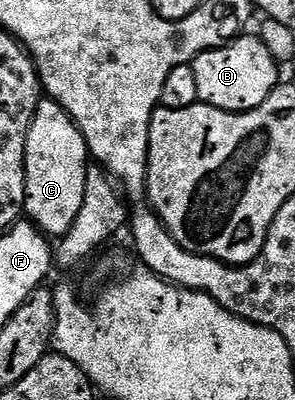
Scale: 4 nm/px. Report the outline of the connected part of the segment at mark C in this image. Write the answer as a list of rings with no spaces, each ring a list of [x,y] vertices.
[[[40,99],[25,146],[25,216],[44,236],[58,238],[69,230],[69,226],[73,226],[73,218],[77,218],[85,198],[87,173],[83,156],[85,160],[87,155],[87,143],[73,118],[69,118],[67,111],[55,100]]]

